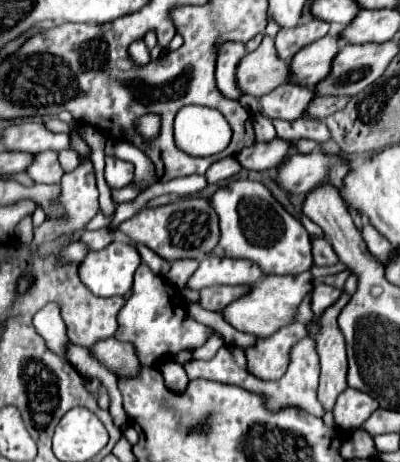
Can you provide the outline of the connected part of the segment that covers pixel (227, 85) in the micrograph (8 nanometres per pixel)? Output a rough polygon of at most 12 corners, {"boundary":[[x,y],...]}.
{"boundary":[[227,41],[217,49],[215,83],[229,99],[241,95],[235,69],[245,45]]}

